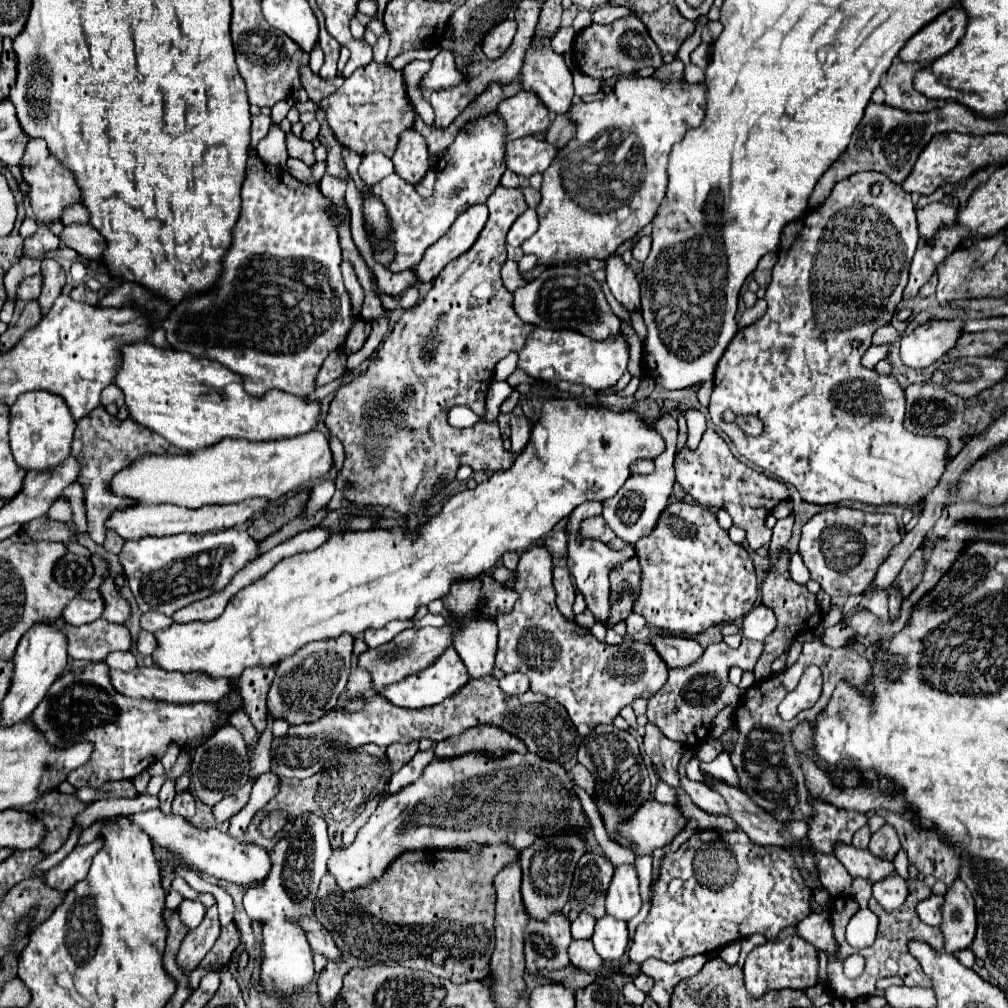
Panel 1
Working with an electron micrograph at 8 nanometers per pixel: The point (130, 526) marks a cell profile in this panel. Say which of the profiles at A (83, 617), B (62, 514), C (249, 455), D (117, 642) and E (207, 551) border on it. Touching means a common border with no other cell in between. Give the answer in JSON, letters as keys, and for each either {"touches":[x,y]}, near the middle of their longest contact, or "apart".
{"A":"apart","B":"apart","C":{"touches":[201,506]},"D":"apart","E":{"touches":[179,533]}}

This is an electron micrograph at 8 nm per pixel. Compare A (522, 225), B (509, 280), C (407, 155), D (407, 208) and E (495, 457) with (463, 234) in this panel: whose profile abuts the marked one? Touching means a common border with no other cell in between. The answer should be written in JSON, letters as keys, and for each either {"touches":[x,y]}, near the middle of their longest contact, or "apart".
{"A":"apart","B":"apart","C":"apart","D":{"touches":[446,232]},"E":{"touches":[469,247]}}

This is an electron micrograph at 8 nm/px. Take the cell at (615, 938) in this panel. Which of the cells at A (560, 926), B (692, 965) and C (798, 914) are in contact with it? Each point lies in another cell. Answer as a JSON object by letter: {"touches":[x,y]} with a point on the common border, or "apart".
{"A":"apart","B":"apart","C":{"touches":[628,948]}}

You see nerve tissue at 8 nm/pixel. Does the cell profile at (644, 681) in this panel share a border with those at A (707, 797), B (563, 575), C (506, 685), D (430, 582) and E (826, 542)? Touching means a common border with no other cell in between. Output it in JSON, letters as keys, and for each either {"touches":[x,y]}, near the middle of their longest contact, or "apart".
{"A":"apart","B":{"touches":[555,598]},"C":{"touches":[524,673]},"D":{"touches":[529,547]},"E":"apart"}

